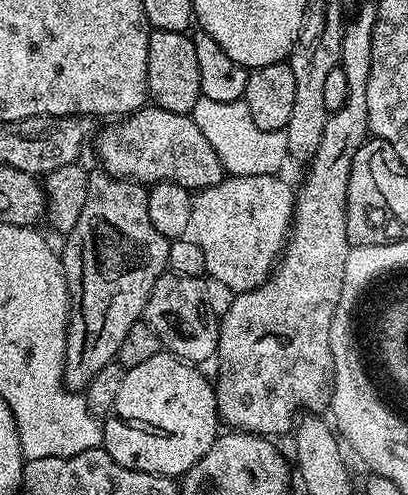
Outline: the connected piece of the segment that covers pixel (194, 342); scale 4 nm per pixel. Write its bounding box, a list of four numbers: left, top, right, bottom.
[142,271,219,363]

